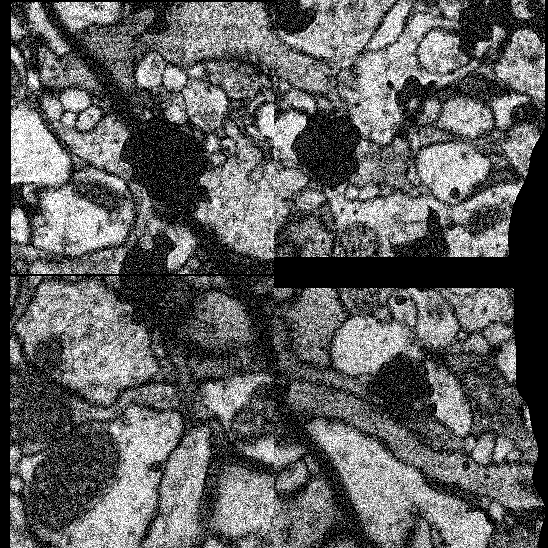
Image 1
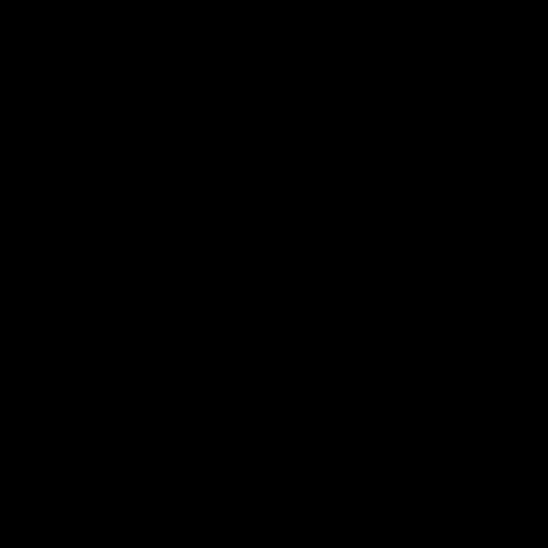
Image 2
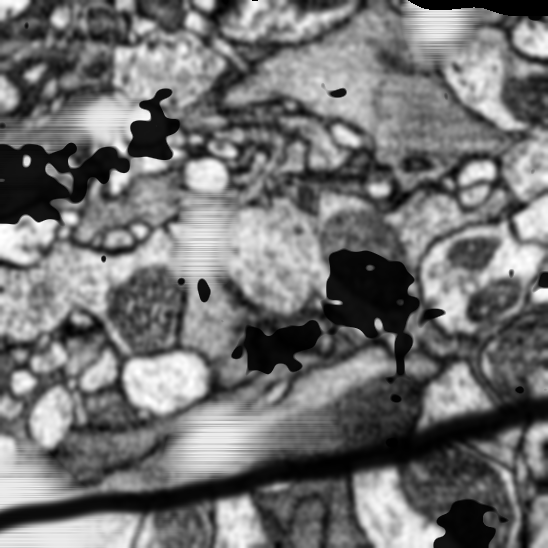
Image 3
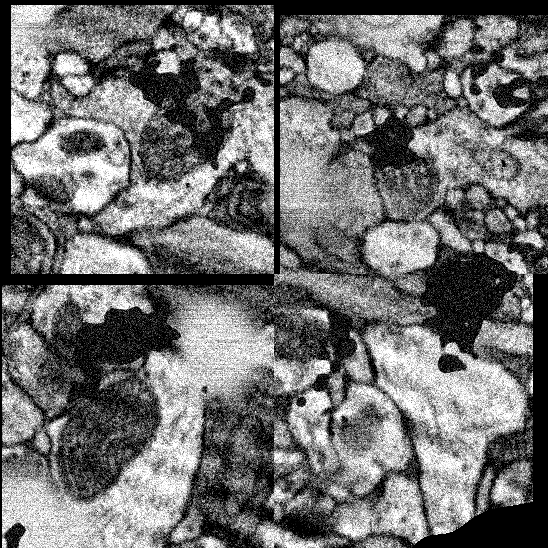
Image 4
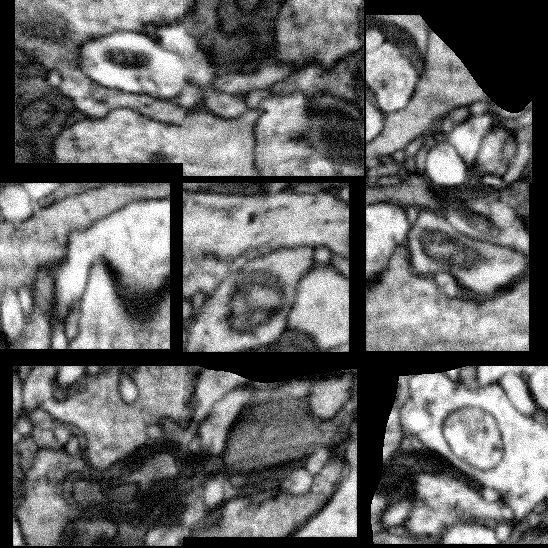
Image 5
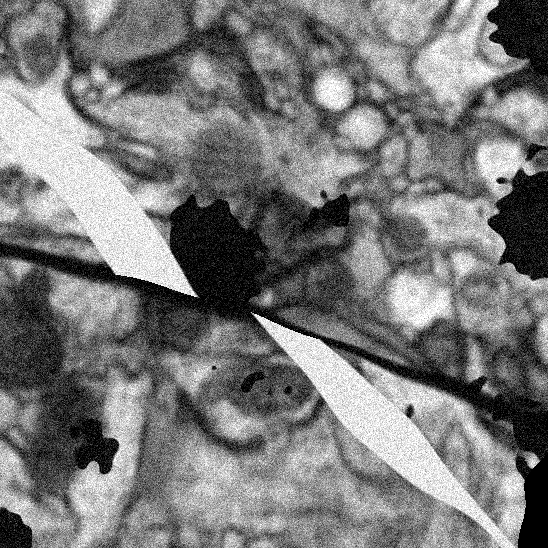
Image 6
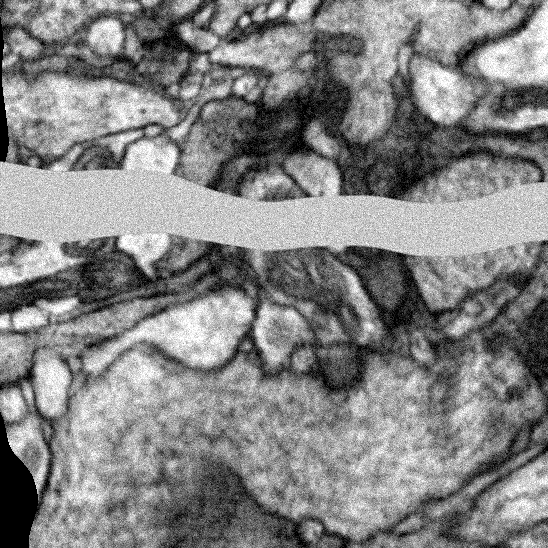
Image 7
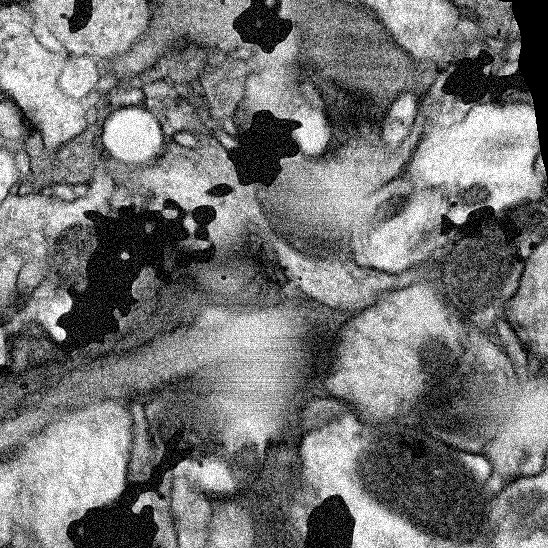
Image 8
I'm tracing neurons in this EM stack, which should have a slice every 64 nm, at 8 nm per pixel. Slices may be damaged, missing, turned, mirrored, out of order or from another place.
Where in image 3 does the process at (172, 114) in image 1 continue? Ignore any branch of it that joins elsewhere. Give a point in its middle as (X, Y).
(325, 156)

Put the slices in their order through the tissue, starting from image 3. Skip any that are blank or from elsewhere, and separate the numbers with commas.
3, 4, 8, 1, 6, 5, 7

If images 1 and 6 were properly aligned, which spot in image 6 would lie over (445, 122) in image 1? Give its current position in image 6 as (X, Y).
(503, 118)

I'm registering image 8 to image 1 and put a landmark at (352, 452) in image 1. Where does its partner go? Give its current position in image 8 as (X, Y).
(84, 422)

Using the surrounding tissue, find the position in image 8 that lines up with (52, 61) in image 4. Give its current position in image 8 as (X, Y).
(416, 108)

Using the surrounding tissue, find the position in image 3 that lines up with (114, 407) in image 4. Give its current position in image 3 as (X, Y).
(441, 458)

